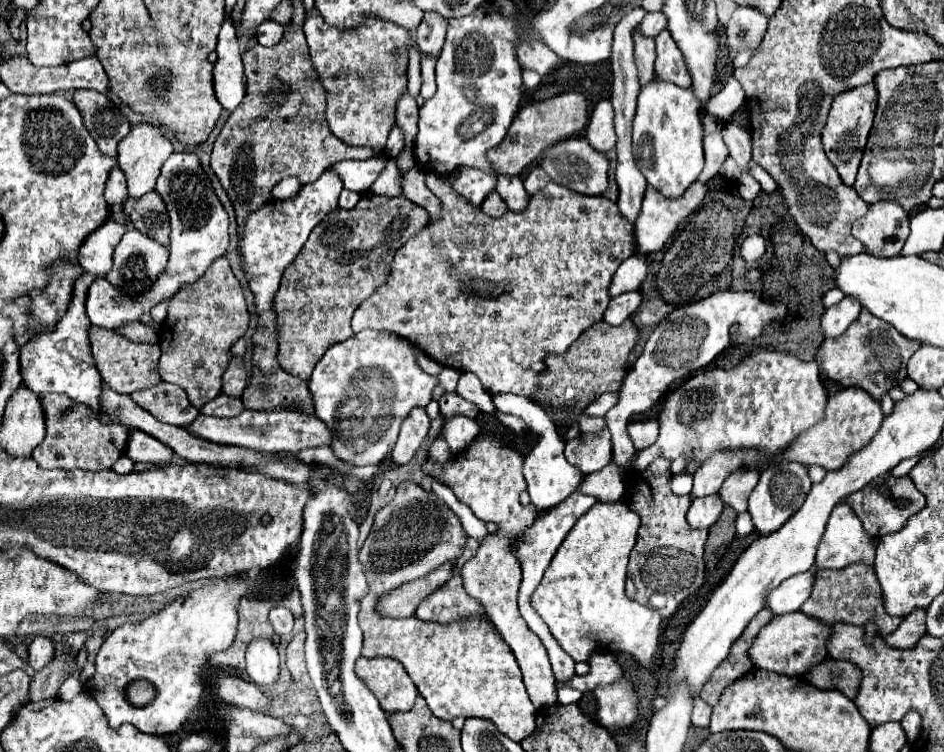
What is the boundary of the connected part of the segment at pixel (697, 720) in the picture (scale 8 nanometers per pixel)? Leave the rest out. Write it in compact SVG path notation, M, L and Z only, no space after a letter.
M700 697L694 699L694 711L692 711L692 725L706 729L710 725L710 711L712 707L706 705Z

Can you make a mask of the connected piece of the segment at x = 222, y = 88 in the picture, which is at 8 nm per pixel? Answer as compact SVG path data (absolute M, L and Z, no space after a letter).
M226 13L222 29L218 33L218 61L214 63L214 91L224 109L234 111L246 91L246 77L240 59L240 47L236 37L236 23Z

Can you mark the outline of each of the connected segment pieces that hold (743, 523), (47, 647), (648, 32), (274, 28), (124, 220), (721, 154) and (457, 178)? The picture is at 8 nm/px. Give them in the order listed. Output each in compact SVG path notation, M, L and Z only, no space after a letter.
M740 513L738 515L738 519L736 519L736 531L740 537L746 537L746 535L750 535L754 531L749 513Z
M36 637L28 645L28 665L34 671L44 669L52 659L54 659L54 645L48 637Z
M646 13L638 25L638 31L644 37L656 37L662 29L666 29L666 15L664 13Z
M264 21L262 25L258 25L256 29L256 39L260 45L266 45L266 47L272 47L276 45L284 35L284 27L278 25L278 23L272 23L272 21Z
M114 203L112 207L110 207L110 215L108 215L108 221L116 221L116 223L122 223L122 225L128 225L130 223L130 219L124 215L124 211L122 211L122 205L124 203Z
M720 131L704 135L704 155L706 155L706 165L704 171L700 173L700 181L710 181L714 175L718 175L722 163L730 155Z
M462 167L454 171L450 175L450 181L454 191L476 207L480 207L484 199L496 189L496 177L490 177L490 173L472 167Z

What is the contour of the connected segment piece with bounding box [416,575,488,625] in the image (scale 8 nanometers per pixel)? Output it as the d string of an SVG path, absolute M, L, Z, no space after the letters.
M454 575L442 589L434 591L426 601L422 601L416 617L440 625L468 619L488 619L484 607L464 591L460 575Z

